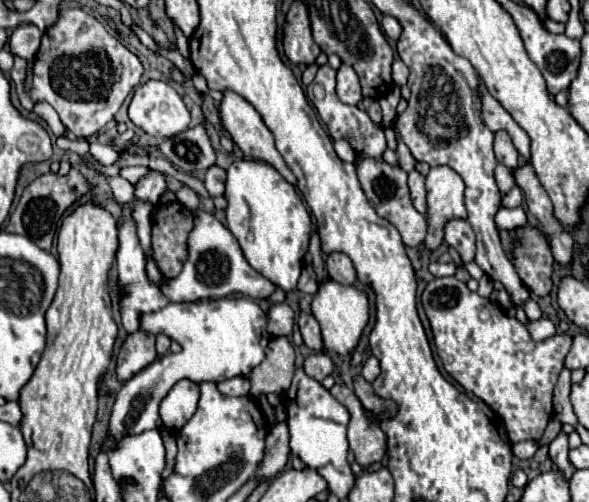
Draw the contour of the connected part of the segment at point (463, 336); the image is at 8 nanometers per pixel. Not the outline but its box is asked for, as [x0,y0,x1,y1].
[421,276,571,444]

